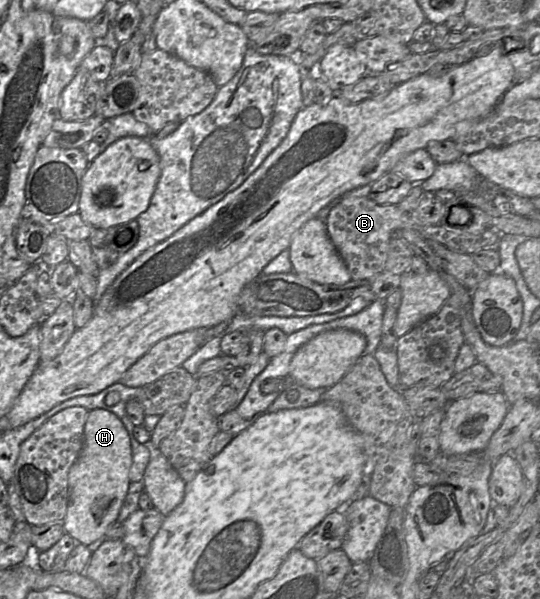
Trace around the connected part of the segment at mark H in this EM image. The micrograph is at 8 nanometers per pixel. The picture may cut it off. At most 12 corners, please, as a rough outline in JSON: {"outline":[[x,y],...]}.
{"outline":[[89,410],[68,472],[66,534],[92,550],[130,483],[131,444]]}

